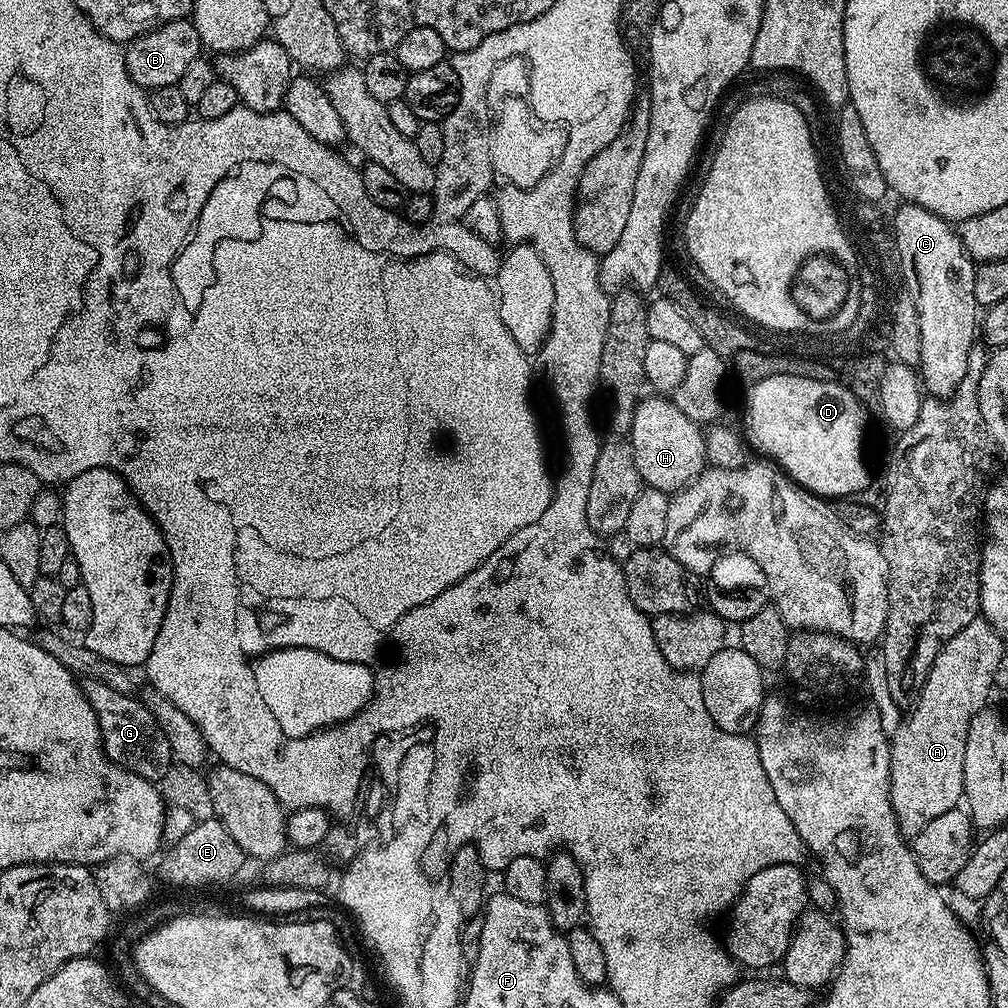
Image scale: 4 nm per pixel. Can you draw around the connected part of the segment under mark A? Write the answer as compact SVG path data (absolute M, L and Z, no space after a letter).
M977 618L970 626L962 626L934 658L920 695L911 705L912 713L891 733L888 797L905 837L915 838L926 822L934 822L938 814L946 814L961 803L966 734L972 718L989 703L988 691L994 688L992 672L998 670L1004 651L1006 642L987 620Z

